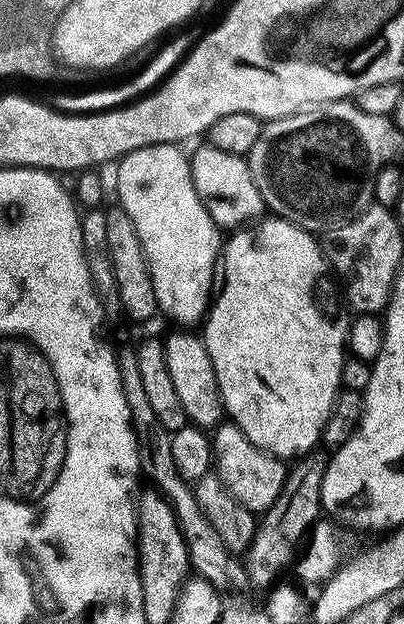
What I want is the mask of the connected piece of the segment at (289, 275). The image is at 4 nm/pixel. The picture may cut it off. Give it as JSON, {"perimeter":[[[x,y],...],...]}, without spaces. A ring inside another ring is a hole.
{"perimeter":[[[273,215],[268,219],[262,219],[246,228],[236,230],[228,238],[223,249],[223,277],[225,273],[225,286],[220,286],[215,300],[210,308],[209,316],[204,322],[203,340],[207,351],[211,355],[211,363],[215,363],[215,375],[219,379],[221,397],[225,401],[225,412],[231,418],[232,424],[237,425],[263,451],[267,451],[273,457],[279,457],[282,461],[292,462],[292,457],[304,459],[314,452],[322,444],[325,436],[325,428],[331,419],[331,411],[335,407],[338,397],[343,392],[341,380],[345,377],[345,357],[347,358],[347,329],[344,325],[336,325],[333,321],[328,321],[321,314],[321,309],[317,306],[317,301],[313,298],[313,292],[317,289],[317,280],[327,273],[327,258],[322,242],[308,229],[301,229],[297,225],[292,225],[290,221],[284,221],[281,217]]]}

